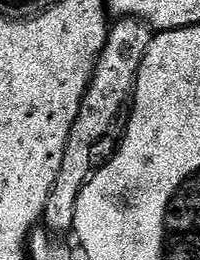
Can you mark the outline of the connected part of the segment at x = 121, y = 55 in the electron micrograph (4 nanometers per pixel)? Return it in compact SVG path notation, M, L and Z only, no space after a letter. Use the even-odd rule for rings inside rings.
M121 17L110 26L109 36L103 45L103 53L97 58L93 76L79 105L79 117L75 117L75 125L71 125L67 145L63 149L63 165L59 169L59 177L55 177L51 197L47 197L43 223L50 232L73 231L77 202L95 170L93 150L96 149L97 142L112 129L117 114L124 107L126 110L133 94L133 87L137 83L141 62L153 37L154 32L142 19Z

